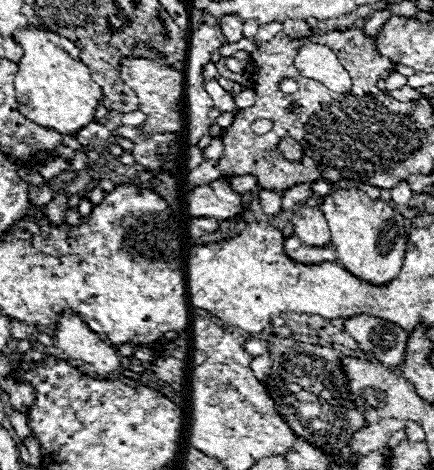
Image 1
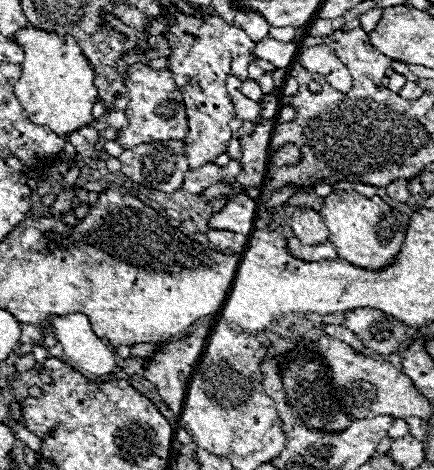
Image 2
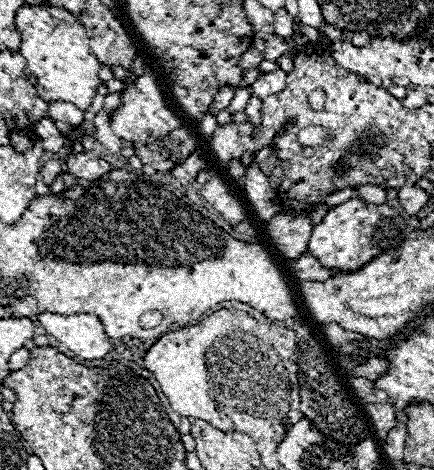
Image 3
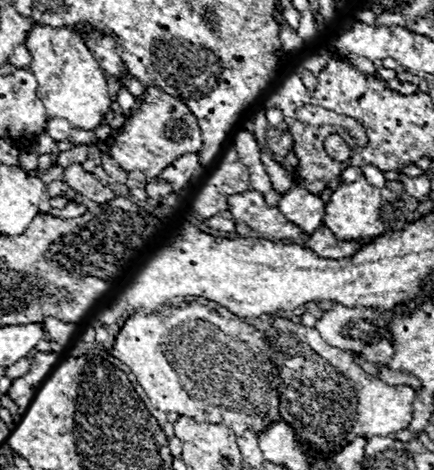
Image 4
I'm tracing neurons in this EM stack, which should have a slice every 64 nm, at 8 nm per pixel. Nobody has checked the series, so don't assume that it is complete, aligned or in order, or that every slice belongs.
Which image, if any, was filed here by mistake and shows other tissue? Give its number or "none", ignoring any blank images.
none

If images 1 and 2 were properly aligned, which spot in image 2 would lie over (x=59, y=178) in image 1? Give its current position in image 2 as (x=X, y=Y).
(x=60, y=183)

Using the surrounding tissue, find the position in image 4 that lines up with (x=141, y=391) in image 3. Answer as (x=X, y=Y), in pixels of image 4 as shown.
(x=118, y=386)

